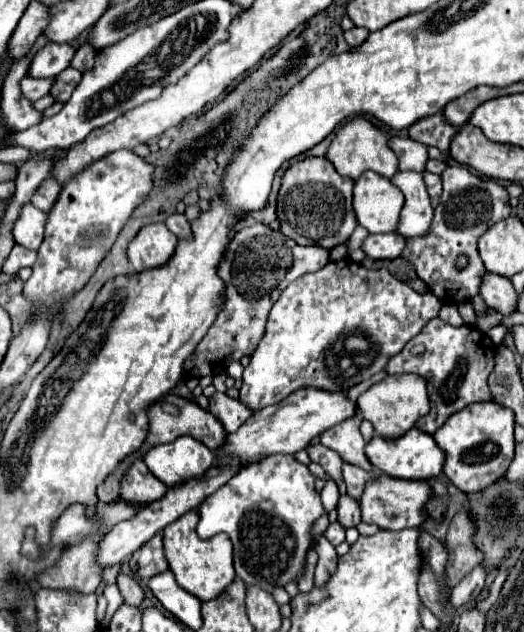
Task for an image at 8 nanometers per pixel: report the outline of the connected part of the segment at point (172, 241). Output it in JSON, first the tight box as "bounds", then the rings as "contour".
{"bounds":[126,223,178,271],"contour":[[[152,223],[138,231],[138,235],[130,241],[126,255],[134,271],[144,271],[164,265],[172,257],[176,245],[178,237],[170,233],[164,223]]]}

